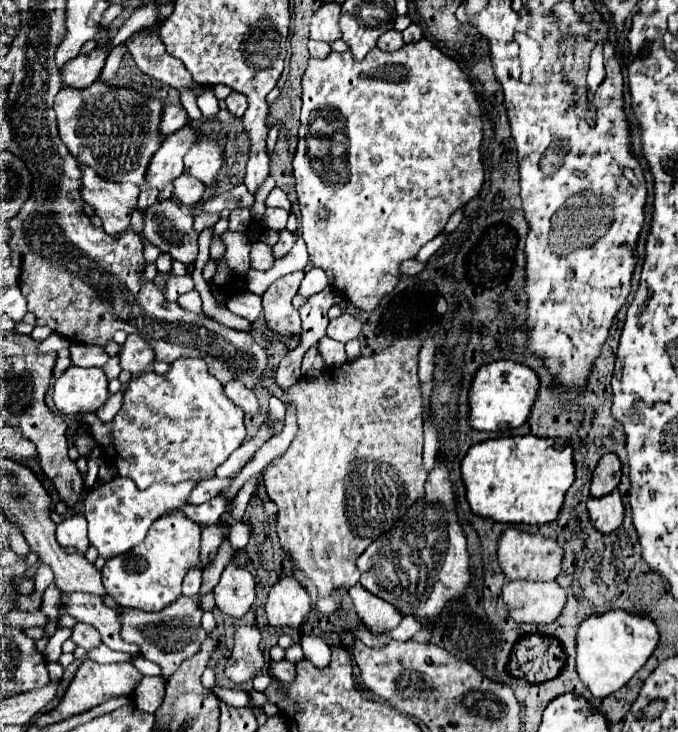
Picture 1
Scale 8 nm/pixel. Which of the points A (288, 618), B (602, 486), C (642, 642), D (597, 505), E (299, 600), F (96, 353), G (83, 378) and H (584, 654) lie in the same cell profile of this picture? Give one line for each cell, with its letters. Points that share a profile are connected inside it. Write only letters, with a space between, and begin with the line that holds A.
A E
B
C H
D
F
G

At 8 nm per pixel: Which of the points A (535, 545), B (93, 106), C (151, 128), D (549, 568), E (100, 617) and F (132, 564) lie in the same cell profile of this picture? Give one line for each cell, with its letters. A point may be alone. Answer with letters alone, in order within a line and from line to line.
A D
B C
E
F

